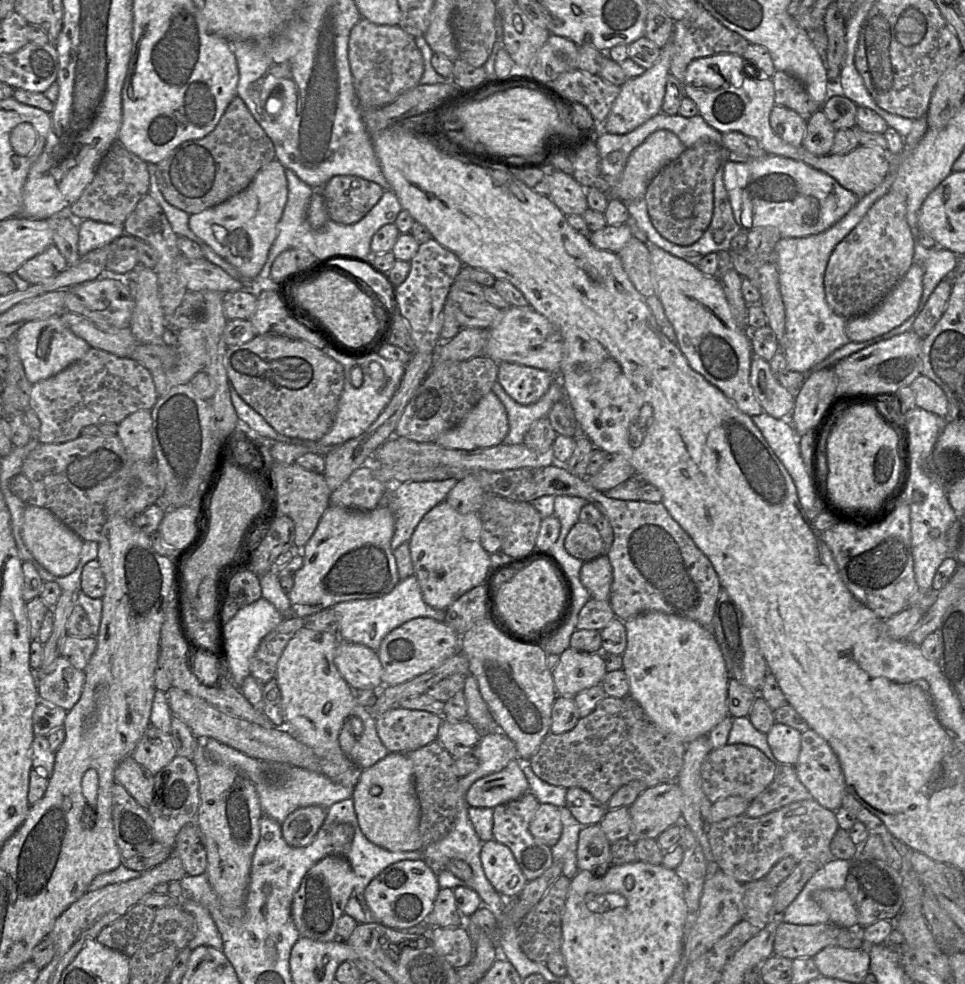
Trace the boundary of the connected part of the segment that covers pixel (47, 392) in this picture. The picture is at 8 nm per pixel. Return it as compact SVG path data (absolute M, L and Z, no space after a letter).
M91 348L83 358L63 371L35 383L31 389L29 407L36 412L41 422L39 442L61 444L78 438L83 428L89 425L119 424L136 411L152 410L158 398L152 374L142 364L129 357L118 357L104 350Z

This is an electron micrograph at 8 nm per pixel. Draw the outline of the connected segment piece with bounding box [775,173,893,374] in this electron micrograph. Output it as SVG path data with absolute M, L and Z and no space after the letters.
M888 173L880 185L860 198L843 218L827 230L805 237L781 237L776 243L779 292L784 304L786 328L779 349L785 356L787 370L808 374L814 366L851 341L846 334L847 319L837 315L826 302L825 270L836 245L855 228L870 207L889 192L892 180L893 175Z

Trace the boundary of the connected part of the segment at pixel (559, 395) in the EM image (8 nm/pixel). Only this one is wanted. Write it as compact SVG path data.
M554 378L547 392L536 403L529 405L517 403L497 381L491 391L506 409L509 430L502 442L505 445L522 444L530 426L536 420L547 416L554 403L564 400L564 388L560 378Z

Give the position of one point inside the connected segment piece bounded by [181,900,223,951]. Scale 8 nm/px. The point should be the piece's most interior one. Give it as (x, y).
(207, 934)

